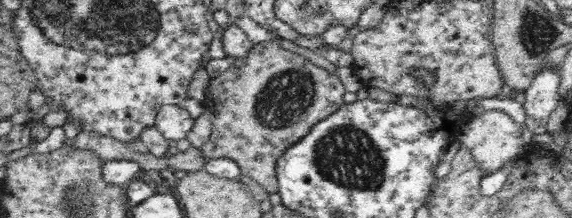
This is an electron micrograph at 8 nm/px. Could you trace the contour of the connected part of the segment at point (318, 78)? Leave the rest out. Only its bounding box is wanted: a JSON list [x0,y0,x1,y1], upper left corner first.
[201,41,344,195]

